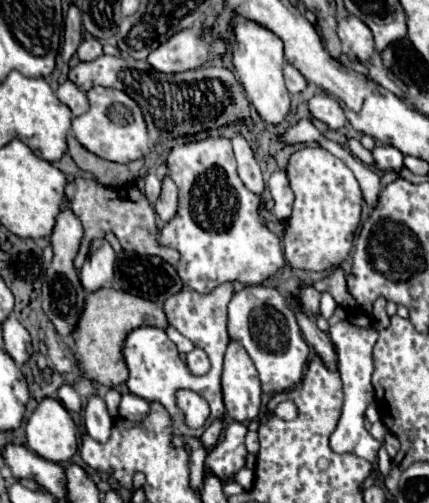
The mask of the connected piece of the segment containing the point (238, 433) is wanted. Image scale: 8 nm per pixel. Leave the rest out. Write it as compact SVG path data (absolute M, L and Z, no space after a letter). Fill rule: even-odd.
M230 422L224 440L220 440L206 456L206 470L218 476L222 482L230 480L244 466L244 458L248 454L244 446L246 432L248 428L244 424Z

